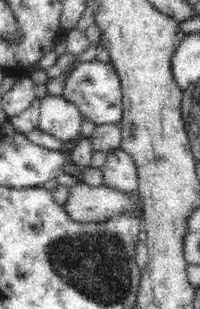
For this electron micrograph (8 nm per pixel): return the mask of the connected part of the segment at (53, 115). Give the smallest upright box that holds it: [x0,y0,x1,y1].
[37,95,81,141]

